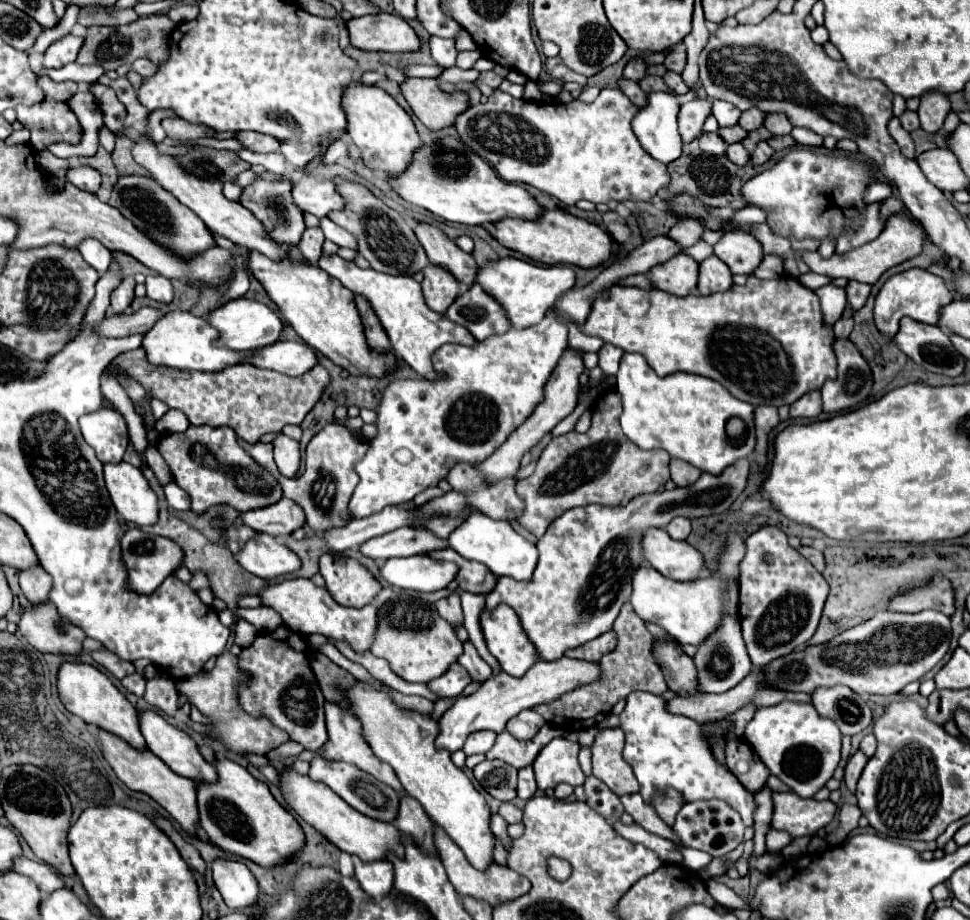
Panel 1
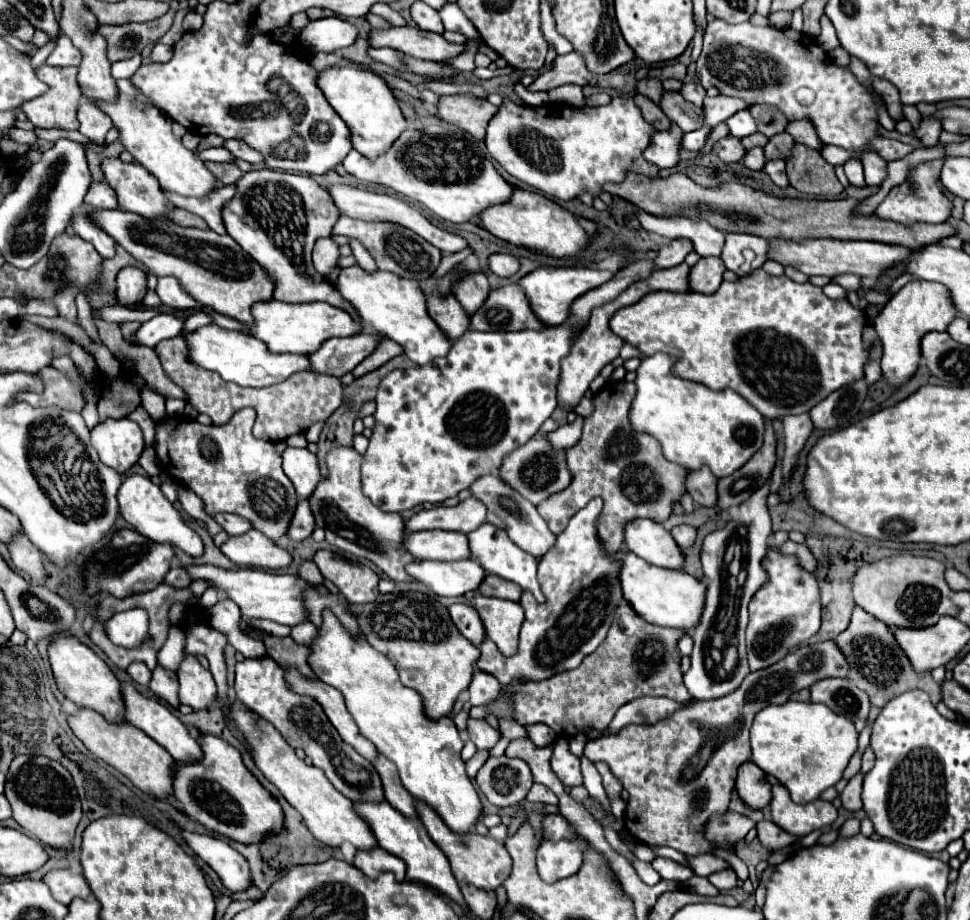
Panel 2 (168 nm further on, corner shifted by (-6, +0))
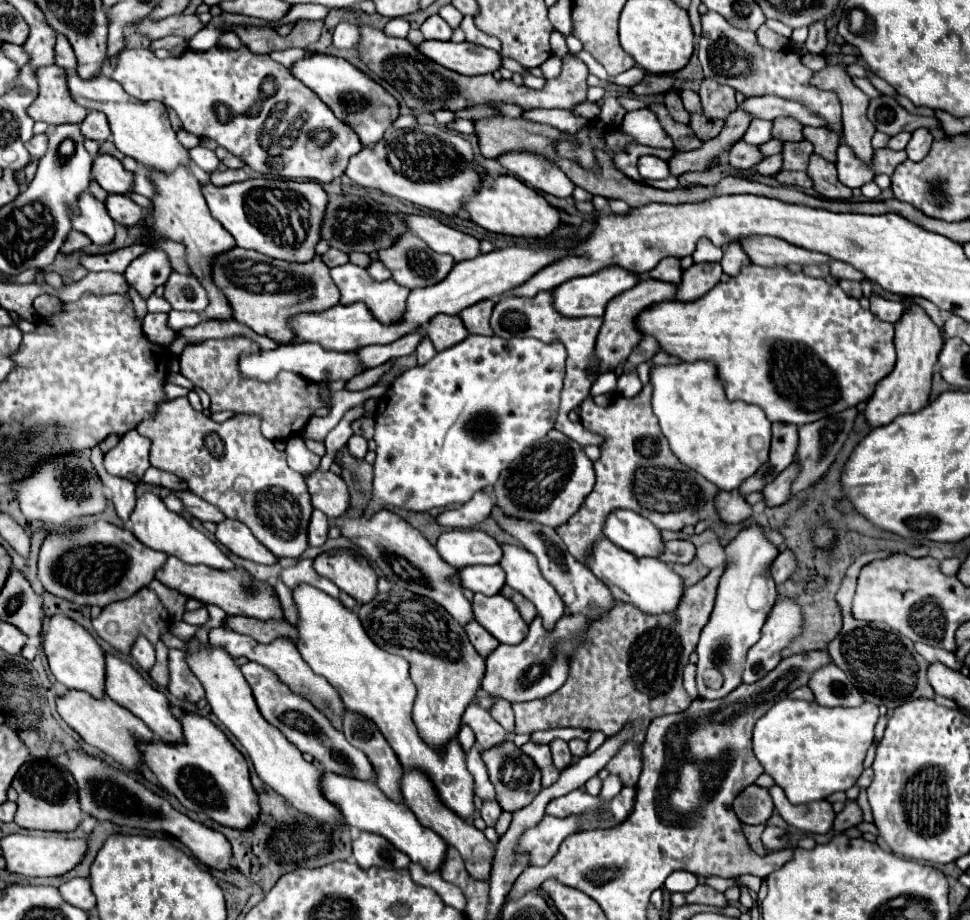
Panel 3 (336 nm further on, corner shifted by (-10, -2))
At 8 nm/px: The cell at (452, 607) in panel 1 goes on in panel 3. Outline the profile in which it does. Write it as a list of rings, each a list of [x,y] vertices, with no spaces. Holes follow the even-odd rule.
[[[470,620],[464,630],[468,632],[468,638],[472,640],[472,646],[476,648],[476,652],[486,658],[496,646],[498,646],[498,640],[494,636],[490,636],[484,628],[480,628],[480,624],[476,624],[476,620]]]

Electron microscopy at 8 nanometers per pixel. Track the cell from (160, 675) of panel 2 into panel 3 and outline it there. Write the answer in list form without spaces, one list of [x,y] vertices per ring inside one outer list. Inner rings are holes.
[[[162,642],[156,644],[156,664],[150,670],[150,678],[162,688],[168,686],[168,648]]]

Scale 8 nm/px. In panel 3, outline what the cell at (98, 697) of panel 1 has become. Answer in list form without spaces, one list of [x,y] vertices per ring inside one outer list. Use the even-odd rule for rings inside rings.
[[[56,614],[48,620],[46,632],[44,632],[44,652],[48,658],[48,666],[58,682],[62,682],[70,690],[82,690],[90,696],[104,698],[104,684],[106,684],[106,656],[98,642],[92,638],[88,630],[84,630],[80,624],[70,620],[68,616]]]

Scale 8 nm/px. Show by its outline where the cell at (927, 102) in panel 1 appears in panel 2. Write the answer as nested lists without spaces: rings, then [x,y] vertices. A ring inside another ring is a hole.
[[[928,118],[928,120],[922,120],[912,134],[922,142],[922,146],[936,146],[940,132],[942,132],[940,122],[936,122],[936,118]]]

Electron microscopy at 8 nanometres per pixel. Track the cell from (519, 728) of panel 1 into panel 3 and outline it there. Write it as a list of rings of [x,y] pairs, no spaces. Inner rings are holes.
[[[556,738],[550,742],[550,750],[552,750],[552,760],[554,760],[554,766],[556,768],[566,768],[572,764],[572,754],[570,754],[570,748],[564,740]]]

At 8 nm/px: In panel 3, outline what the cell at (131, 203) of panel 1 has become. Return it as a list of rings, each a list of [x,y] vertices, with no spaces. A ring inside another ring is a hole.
[[[100,154],[94,158],[92,174],[98,184],[110,194],[130,194],[134,186],[134,174],[128,172],[114,156]]]

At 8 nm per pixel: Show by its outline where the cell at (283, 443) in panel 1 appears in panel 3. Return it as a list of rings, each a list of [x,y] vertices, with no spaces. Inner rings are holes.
[[[316,468],[316,472],[312,472],[312,476],[304,476],[304,480],[314,508],[322,510],[328,518],[336,518],[346,512],[348,490],[338,474],[334,474],[332,470],[324,472]]]

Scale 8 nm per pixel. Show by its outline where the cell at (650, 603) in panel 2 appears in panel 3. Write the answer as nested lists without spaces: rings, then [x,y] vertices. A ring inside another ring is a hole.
[[[600,540],[592,548],[586,566],[600,578],[608,588],[612,588],[612,596],[620,602],[634,604],[640,608],[640,612],[650,614],[650,616],[660,616],[676,610],[676,604],[680,604],[680,596],[684,596],[684,580],[668,568],[658,558],[638,558],[610,540]]]

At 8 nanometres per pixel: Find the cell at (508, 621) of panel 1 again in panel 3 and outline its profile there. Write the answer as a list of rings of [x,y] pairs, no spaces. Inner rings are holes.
[[[474,594],[472,612],[474,618],[502,644],[520,644],[528,634],[528,624],[524,622],[516,606],[502,594]]]

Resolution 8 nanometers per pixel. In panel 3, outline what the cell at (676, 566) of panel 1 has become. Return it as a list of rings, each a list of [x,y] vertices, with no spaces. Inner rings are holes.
[[[614,510],[604,524],[604,534],[610,542],[640,558],[660,558],[660,552],[664,552],[660,530],[632,510]]]

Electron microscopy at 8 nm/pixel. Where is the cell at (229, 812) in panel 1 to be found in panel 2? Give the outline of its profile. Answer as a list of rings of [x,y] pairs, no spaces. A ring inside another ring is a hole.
[[[204,734],[200,746],[204,752],[200,762],[174,762],[172,768],[174,798],[182,810],[208,830],[242,844],[254,844],[254,838],[276,834],[282,826],[280,804],[246,770],[240,752],[214,734]]]

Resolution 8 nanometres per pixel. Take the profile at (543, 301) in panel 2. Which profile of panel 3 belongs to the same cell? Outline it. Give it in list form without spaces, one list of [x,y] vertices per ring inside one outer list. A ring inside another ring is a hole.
[[[610,266],[610,268],[604,268],[596,274],[590,274],[590,276],[580,276],[576,280],[568,280],[568,284],[560,284],[560,288],[552,290],[552,306],[566,318],[584,318],[584,316],[602,316],[604,314],[604,306],[610,298],[622,294],[624,290],[632,288],[636,284],[638,276],[624,270],[624,268],[618,268],[618,266]]]

